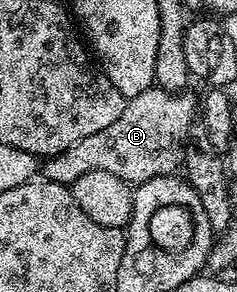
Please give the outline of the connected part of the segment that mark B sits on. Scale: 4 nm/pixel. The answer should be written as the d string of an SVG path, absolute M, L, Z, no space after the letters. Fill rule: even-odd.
M154 86L143 90L143 94L128 97L123 114L119 114L111 126L99 130L99 134L87 134L87 138L75 142L75 146L67 146L67 150L48 157L43 164L44 179L71 186L75 178L90 170L107 170L107 174L115 174L115 178L123 178L136 186L151 178L174 175L185 159L185 141L199 108L191 93L189 90L164 92Z

